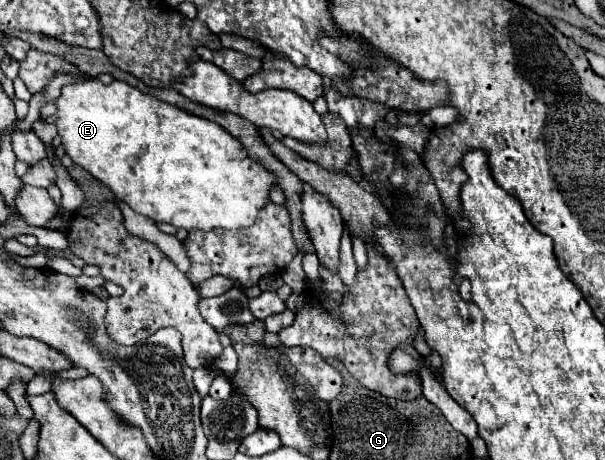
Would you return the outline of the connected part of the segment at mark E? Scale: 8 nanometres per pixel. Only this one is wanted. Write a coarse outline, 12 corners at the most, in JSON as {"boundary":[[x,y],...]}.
{"boundary":[[127,82],[61,88],[65,152],[153,222],[249,228],[277,184]]}

